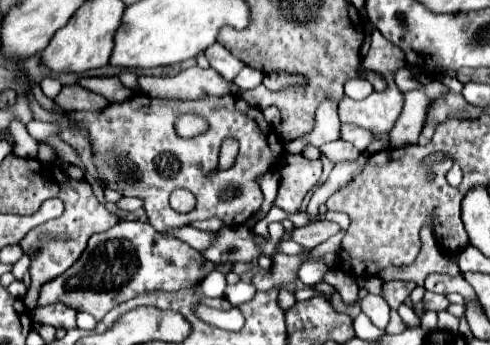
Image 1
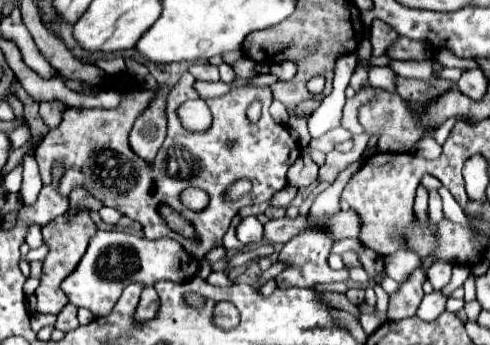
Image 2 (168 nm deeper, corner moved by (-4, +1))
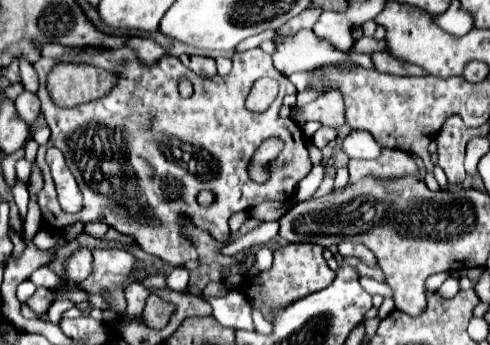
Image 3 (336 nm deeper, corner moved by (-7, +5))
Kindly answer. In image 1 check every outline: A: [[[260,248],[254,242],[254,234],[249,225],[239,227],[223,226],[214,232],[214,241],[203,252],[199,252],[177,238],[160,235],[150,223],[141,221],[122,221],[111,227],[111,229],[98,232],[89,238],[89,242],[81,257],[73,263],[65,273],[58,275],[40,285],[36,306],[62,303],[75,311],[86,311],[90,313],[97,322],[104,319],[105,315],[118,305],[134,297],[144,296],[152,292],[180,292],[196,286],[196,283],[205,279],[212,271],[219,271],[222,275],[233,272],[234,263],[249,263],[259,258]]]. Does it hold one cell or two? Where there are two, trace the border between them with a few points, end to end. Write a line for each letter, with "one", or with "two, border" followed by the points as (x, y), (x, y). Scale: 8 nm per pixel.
A: two, border (202, 252), (201, 255), (206, 260), (214, 263), (225, 261), (233, 263)

